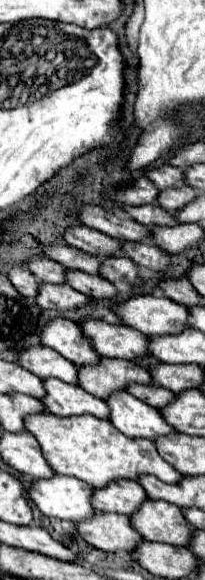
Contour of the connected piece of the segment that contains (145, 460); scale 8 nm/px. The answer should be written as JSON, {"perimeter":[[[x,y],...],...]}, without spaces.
{"perimeter":[[[43,411],[27,415],[23,423],[25,429],[39,441],[41,453],[55,473],[77,477],[91,487],[105,487],[115,479],[137,479],[141,473],[155,475],[165,483],[177,483],[181,479],[181,473],[161,459],[151,439],[131,439],[117,431],[107,419],[97,419],[93,415],[57,417]]]}

